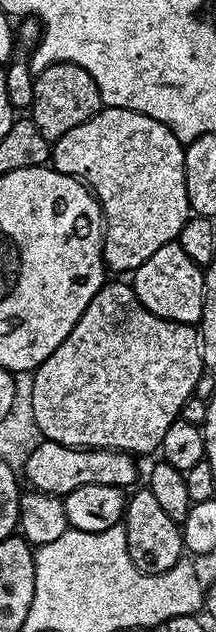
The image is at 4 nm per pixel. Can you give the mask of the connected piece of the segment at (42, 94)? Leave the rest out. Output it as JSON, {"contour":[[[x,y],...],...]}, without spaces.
{"contour":[[[54,63],[33,77],[33,107],[31,119],[39,126],[39,134],[50,142],[57,140],[67,130],[87,122],[103,105],[99,86],[95,86],[95,78],[83,70],[83,66]]]}

